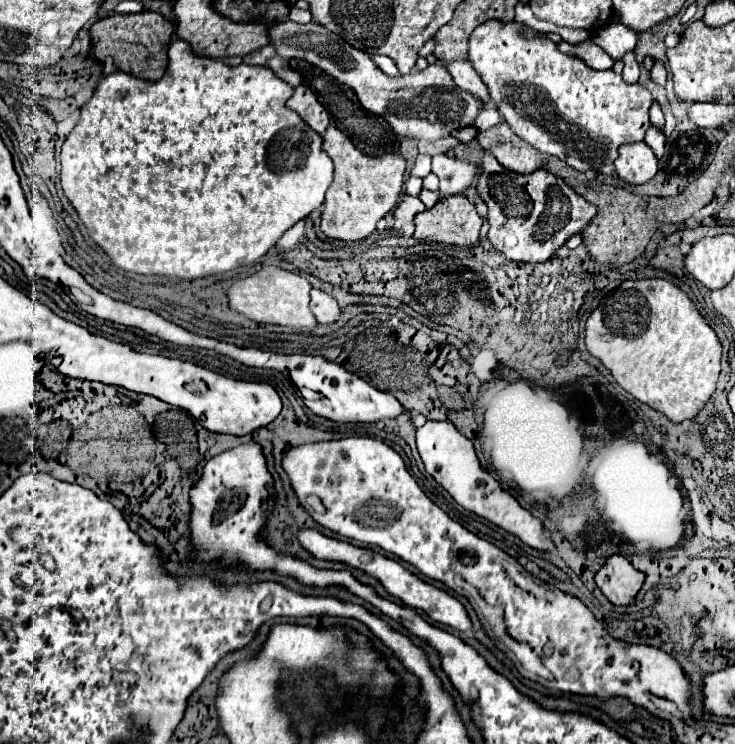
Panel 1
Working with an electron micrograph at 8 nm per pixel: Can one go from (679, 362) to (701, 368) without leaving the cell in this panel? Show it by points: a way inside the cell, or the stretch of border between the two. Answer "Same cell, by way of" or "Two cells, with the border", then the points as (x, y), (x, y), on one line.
Same cell, by way of (688, 353)

